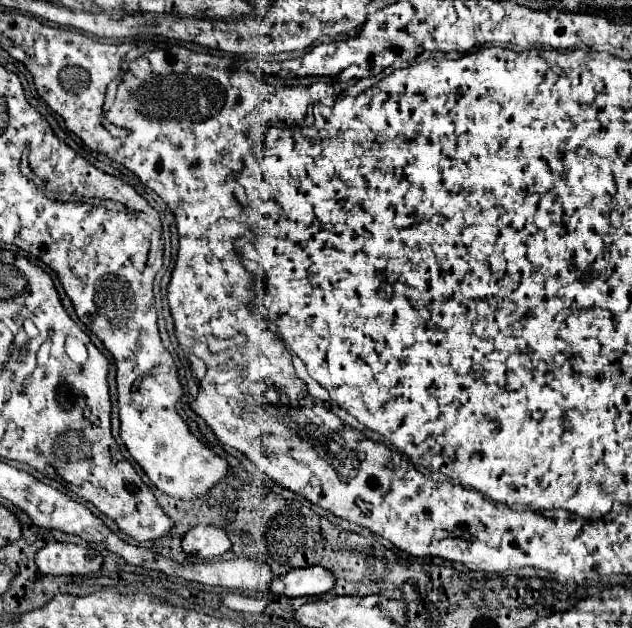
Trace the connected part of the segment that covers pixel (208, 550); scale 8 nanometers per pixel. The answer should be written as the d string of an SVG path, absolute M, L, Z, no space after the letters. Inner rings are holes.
M197 525L189 529L183 537L183 551L193 557L211 559L221 557L231 549L231 541L227 533L213 525Z

